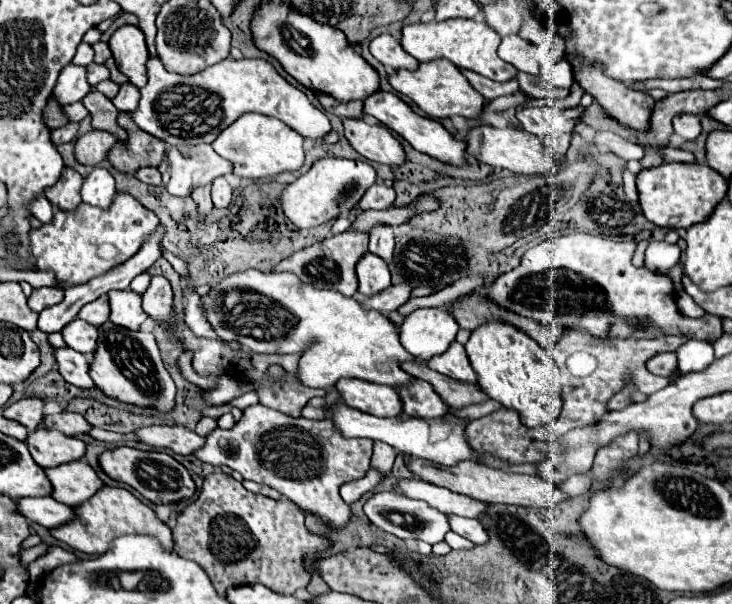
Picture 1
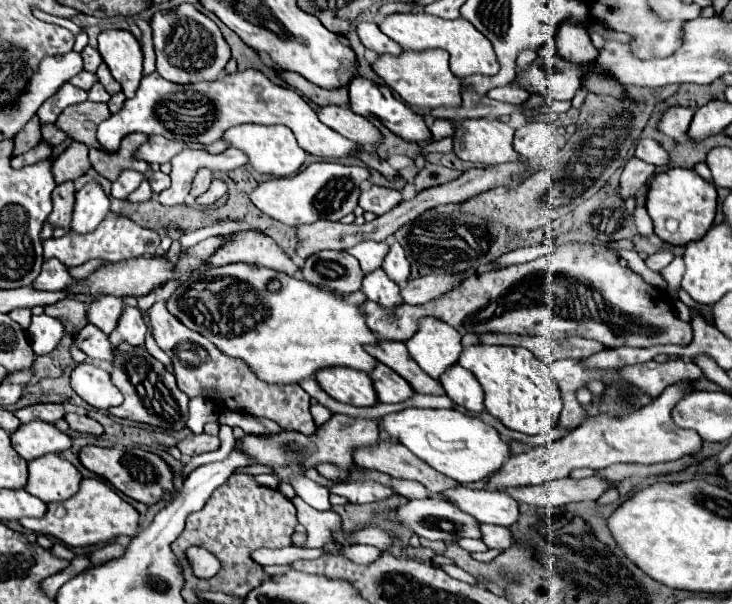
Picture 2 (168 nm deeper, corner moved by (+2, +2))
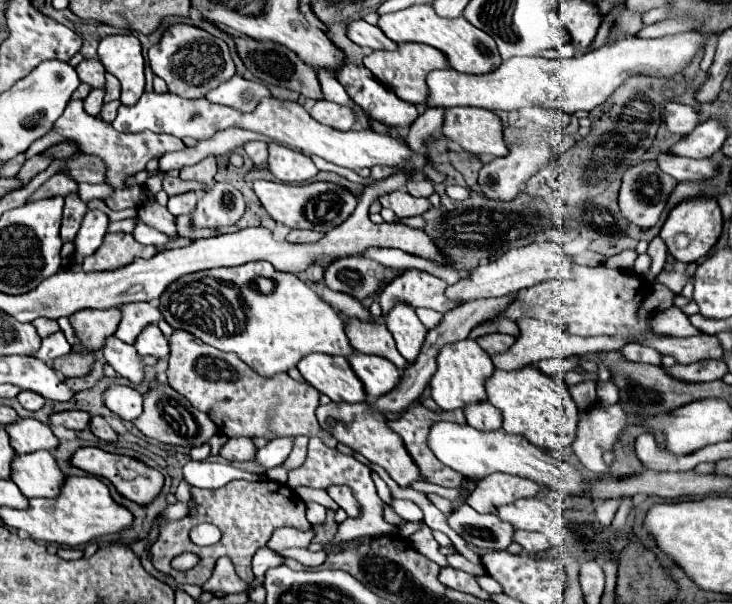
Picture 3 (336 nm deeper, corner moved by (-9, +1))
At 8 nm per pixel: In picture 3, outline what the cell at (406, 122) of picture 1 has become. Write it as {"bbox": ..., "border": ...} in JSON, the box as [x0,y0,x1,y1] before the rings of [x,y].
{"bbox":[337,59,419,127],"border":[[[349,59],[337,73],[337,81],[369,117],[389,127],[411,127],[419,117],[415,105],[399,99],[389,87],[379,83],[367,67],[357,67]]]}

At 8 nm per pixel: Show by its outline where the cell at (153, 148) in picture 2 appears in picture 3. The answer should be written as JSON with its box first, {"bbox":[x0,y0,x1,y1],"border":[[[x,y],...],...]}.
{"bbox":[27,99,185,211],"border":[[[73,99],[67,109],[63,111],[63,115],[55,121],[53,129],[43,135],[41,139],[37,139],[29,149],[27,149],[27,157],[33,157],[45,149],[49,149],[51,145],[55,143],[61,143],[61,141],[77,141],[79,145],[79,151],[83,153],[93,153],[93,155],[101,155],[101,159],[105,161],[107,165],[107,183],[111,183],[115,187],[115,195],[105,199],[107,207],[113,209],[113,211],[119,211],[119,209],[127,209],[127,207],[139,207],[141,201],[139,201],[139,191],[141,187],[133,187],[133,189],[125,189],[123,187],[123,181],[127,175],[133,175],[137,171],[143,171],[147,167],[147,163],[153,159],[153,157],[163,157],[165,153],[171,153],[171,151],[183,151],[185,149],[185,143],[173,135],[159,135],[159,133],[153,133],[153,131],[143,131],[143,133],[119,133],[115,131],[109,123],[105,121],[99,121],[97,117],[91,117],[85,113],[83,109],[83,99]]]}

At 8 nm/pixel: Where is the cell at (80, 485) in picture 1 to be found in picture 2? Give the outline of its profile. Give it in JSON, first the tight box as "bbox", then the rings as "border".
{"bbox":[24,454,80,502],"border":[[[44,454],[28,462],[28,482],[24,490],[44,502],[62,502],[80,488],[80,472],[58,454]]]}

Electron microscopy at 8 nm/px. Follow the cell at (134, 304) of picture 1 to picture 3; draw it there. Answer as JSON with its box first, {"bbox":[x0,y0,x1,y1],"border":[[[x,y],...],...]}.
{"bbox":[133,323,169,359],"border":[[[155,323],[147,325],[147,327],[139,333],[139,337],[135,339],[133,347],[137,349],[137,353],[139,353],[141,357],[145,357],[145,355],[155,355],[155,357],[159,357],[159,359],[165,359],[165,357],[169,355],[169,343],[167,343],[167,339],[163,337],[161,329],[159,329]]]}

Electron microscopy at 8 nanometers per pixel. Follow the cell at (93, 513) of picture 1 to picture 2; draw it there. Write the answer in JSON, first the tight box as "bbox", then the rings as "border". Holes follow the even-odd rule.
{"bbox":[18,478,140,548],"border":[[[84,478],[80,482],[80,490],[72,498],[60,502],[60,506],[56,502],[48,504],[44,518],[20,518],[18,522],[20,526],[36,534],[48,534],[48,536],[62,540],[64,544],[72,548],[82,548],[82,546],[94,546],[100,542],[102,544],[112,542],[116,536],[122,536],[122,534],[130,538],[136,536],[140,532],[138,518],[140,514],[102,480]],[[60,510],[64,510],[64,514],[60,514]]]}

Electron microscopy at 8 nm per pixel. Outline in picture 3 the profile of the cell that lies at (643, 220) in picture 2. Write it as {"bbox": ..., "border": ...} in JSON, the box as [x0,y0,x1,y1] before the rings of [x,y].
{"bbox":[645,235,667,283],"border":[[[659,235],[653,237],[653,241],[649,243],[647,253],[651,255],[653,265],[651,265],[651,271],[645,275],[645,279],[647,279],[649,283],[653,283],[653,277],[663,269],[663,265],[665,265],[665,257],[667,257],[667,245],[663,243],[663,239],[661,239]]]}

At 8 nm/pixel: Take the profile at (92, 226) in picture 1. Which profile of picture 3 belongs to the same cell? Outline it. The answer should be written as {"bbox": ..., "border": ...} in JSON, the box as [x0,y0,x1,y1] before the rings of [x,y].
{"bbox":[81,233,157,271],"border":[[[107,233],[101,247],[93,255],[87,255],[83,259],[81,269],[83,271],[107,271],[107,269],[123,267],[123,265],[131,263],[131,259],[135,259],[135,257],[151,257],[155,253],[157,253],[155,245],[141,245],[139,241],[135,241],[135,237],[131,233]]]}

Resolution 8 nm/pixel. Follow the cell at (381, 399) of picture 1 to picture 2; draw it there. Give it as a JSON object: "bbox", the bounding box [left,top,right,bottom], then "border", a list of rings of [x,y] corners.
{"bbox":[316,366,378,406],"border":[[[332,366],[332,370],[320,370],[320,374],[316,374],[316,382],[330,398],[338,402],[352,406],[378,404],[372,380],[360,370]]]}

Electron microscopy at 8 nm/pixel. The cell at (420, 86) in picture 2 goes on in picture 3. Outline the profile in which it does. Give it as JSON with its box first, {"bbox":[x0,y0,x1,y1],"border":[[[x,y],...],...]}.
{"bbox":[363,43,449,105],"border":[[[403,43],[397,51],[373,51],[363,59],[363,65],[389,89],[393,89],[403,101],[413,105],[425,105],[429,97],[427,75],[435,69],[449,69],[449,59],[431,45]]]}

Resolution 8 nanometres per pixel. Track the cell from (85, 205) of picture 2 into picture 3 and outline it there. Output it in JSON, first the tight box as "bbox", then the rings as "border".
{"bbox":[75,209,111,263],"border":[[[99,209],[87,211],[87,215],[81,223],[81,229],[77,231],[77,237],[75,237],[75,253],[77,253],[79,263],[83,261],[83,257],[91,255],[103,243],[109,223],[111,221],[103,211],[99,211]]]}

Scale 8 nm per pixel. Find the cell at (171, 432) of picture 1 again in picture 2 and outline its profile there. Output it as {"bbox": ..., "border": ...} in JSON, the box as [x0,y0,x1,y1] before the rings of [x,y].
{"bbox":[178,434,220,456],"border":[[[200,434],[200,436],[192,436],[186,438],[182,442],[178,442],[178,448],[184,456],[196,456],[196,454],[204,454],[204,452],[212,452],[220,448],[220,438],[218,436],[208,436],[208,434]]]}

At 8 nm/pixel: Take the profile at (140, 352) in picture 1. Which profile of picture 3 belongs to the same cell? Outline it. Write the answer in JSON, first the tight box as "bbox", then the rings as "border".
{"bbox":[133,381,217,447],"border":[[[153,381],[149,391],[143,395],[143,413],[133,421],[133,425],[143,435],[157,439],[161,443],[189,445],[189,447],[197,447],[209,441],[217,433],[215,423],[205,413],[197,411],[181,393],[169,387],[169,383],[159,383],[159,381]]]}

